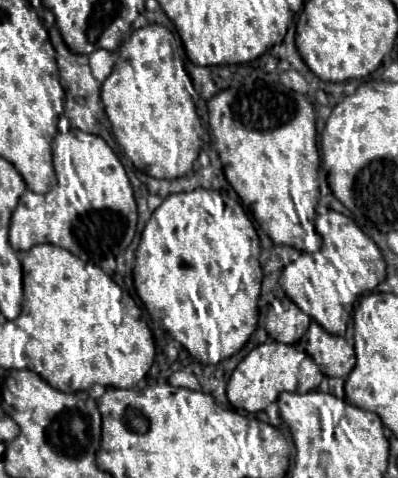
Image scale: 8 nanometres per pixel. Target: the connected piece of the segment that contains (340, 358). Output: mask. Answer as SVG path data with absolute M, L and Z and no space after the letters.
M311 322L303 340L303 350L315 360L317 366L321 366L325 376L347 378L355 366L353 346L345 338L329 334L317 322Z

